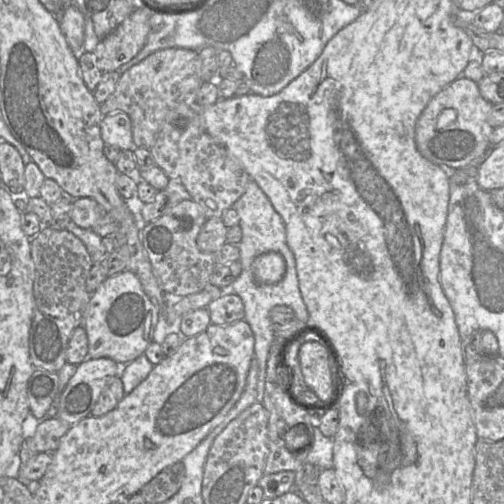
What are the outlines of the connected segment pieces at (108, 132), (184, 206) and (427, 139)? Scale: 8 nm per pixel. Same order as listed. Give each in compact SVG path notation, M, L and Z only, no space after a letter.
M116 111L103 116L101 120L101 137L106 144L121 150L134 150L132 125L129 116L123 111Z
M183 199L165 215L141 225L141 242L164 291L184 297L198 293L209 285L210 276L217 263L214 254L202 252L196 242L206 221L207 217L198 203L192 199Z
M465 77L457 78L428 102L417 119L415 141L418 151L427 160L448 171L464 168L475 160L485 157L491 149L489 139L493 127L488 123L488 117L492 105L481 96L478 83Z

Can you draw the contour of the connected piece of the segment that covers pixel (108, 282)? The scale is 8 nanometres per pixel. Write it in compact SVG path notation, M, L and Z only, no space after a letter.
M125 270L108 277L95 290L84 311L81 327L88 338L86 359L110 358L128 364L144 353L153 341L160 310L144 292L138 277Z

